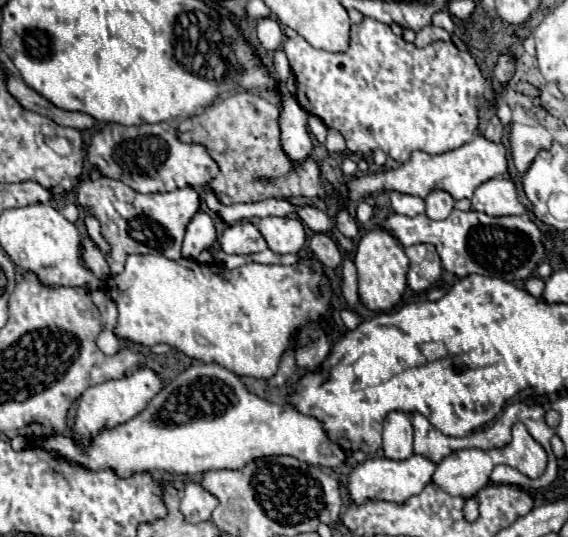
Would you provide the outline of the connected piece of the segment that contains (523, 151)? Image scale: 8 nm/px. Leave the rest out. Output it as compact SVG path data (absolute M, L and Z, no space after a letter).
M512 124L508 132L508 150L510 158L520 174L528 170L532 160L542 148L550 148L552 136L544 126L524 126L524 124Z

